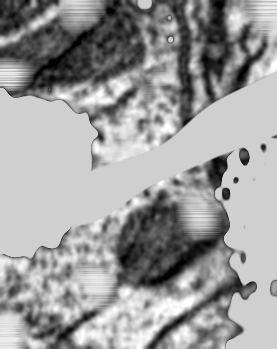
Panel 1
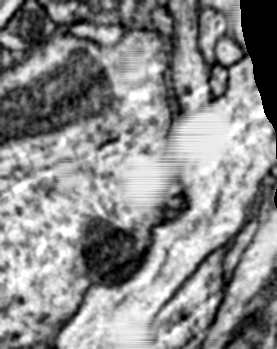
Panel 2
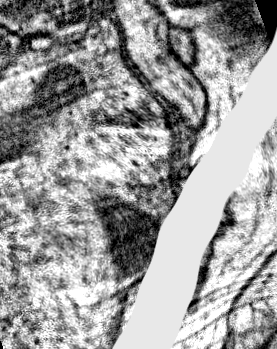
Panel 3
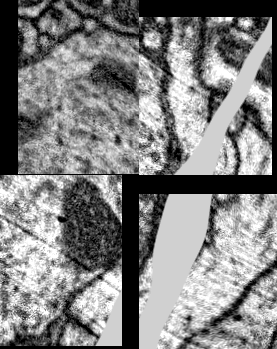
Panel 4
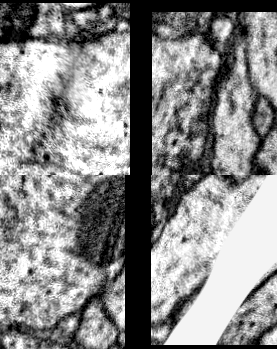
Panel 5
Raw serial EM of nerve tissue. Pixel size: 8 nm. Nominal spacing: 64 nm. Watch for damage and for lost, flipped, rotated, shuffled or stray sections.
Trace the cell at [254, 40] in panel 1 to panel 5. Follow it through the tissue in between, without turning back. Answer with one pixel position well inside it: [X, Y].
[264, 120]

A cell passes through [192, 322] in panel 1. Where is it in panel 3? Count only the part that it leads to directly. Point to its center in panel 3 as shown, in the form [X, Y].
[257, 312]

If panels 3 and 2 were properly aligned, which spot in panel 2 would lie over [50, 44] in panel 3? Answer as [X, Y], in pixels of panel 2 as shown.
[79, 38]

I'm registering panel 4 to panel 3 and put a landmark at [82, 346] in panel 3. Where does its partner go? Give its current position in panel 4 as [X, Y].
[26, 315]

